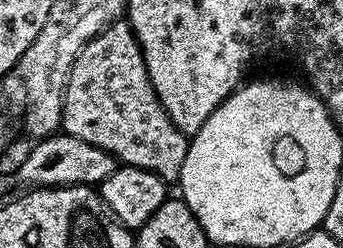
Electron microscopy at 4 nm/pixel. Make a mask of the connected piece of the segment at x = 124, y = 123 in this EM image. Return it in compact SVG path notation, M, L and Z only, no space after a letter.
M127 21L110 24L101 35L95 35L85 45L82 53L78 53L70 69L60 125L63 134L78 137L78 141L90 141L90 145L98 145L98 149L110 153L123 166L150 169L150 173L158 173L158 177L162 177L169 185L175 184L180 178L182 161L186 161L188 152L189 136L183 135L178 125L170 121L166 109L158 101L146 61L142 57L142 49L132 36L132 27Z

